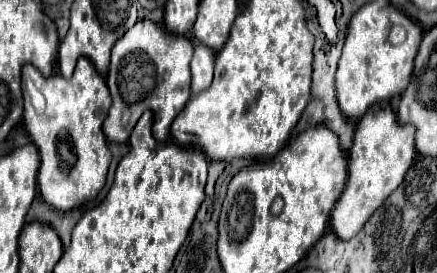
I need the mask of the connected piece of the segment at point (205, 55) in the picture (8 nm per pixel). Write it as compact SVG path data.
M195 42L195 54L191 60L191 94L199 94L207 86L211 86L213 60L215 60L215 52Z

